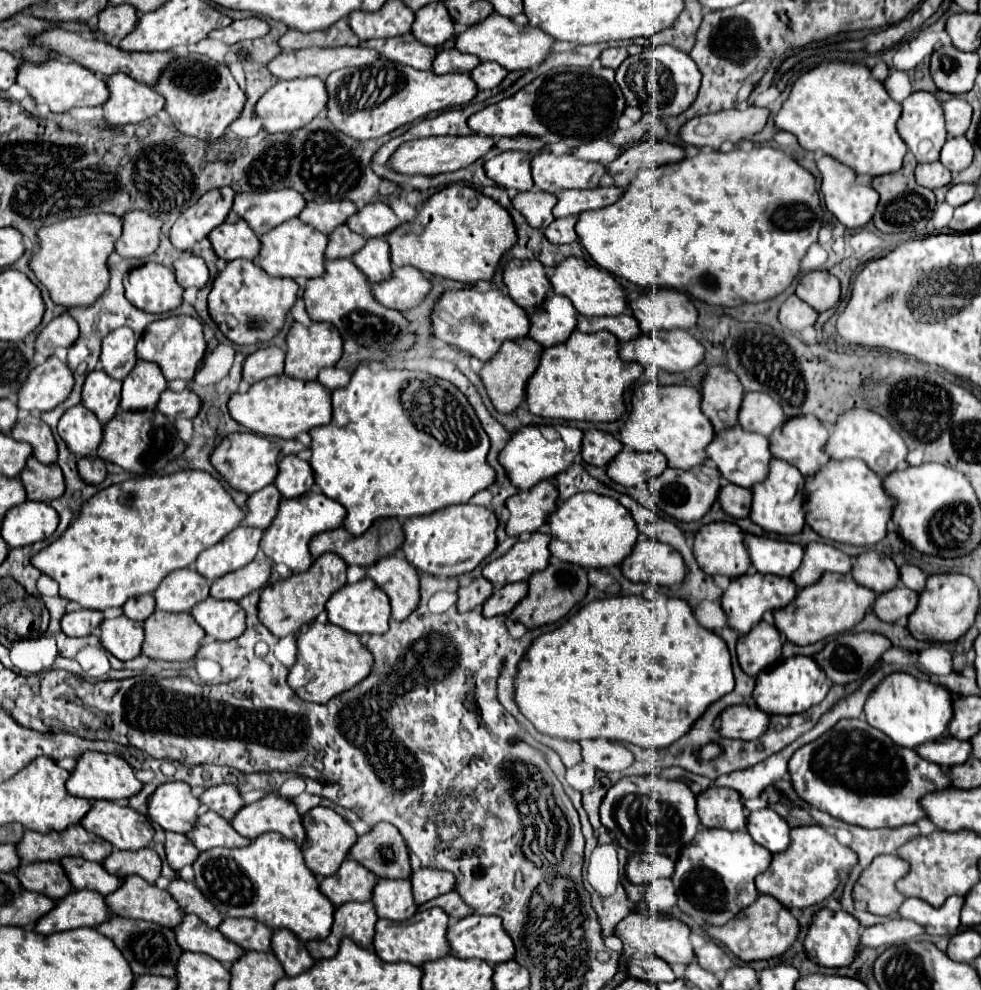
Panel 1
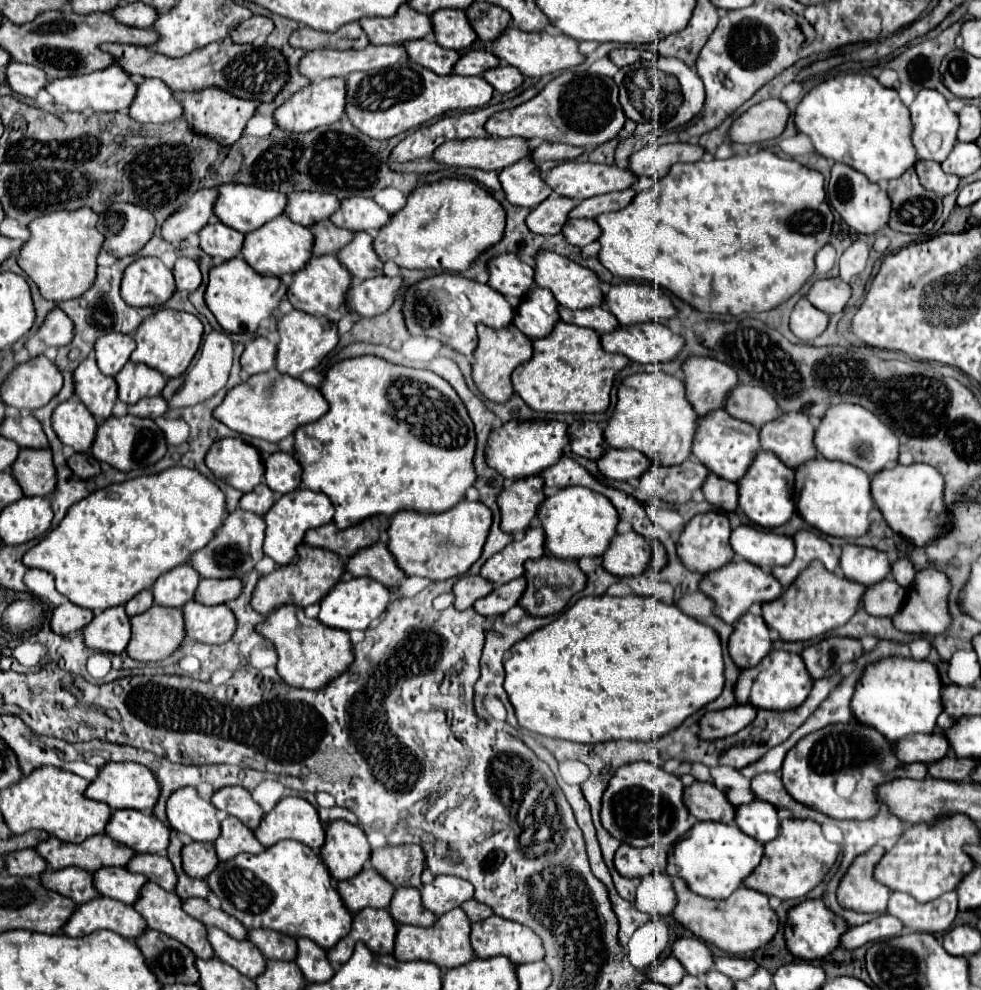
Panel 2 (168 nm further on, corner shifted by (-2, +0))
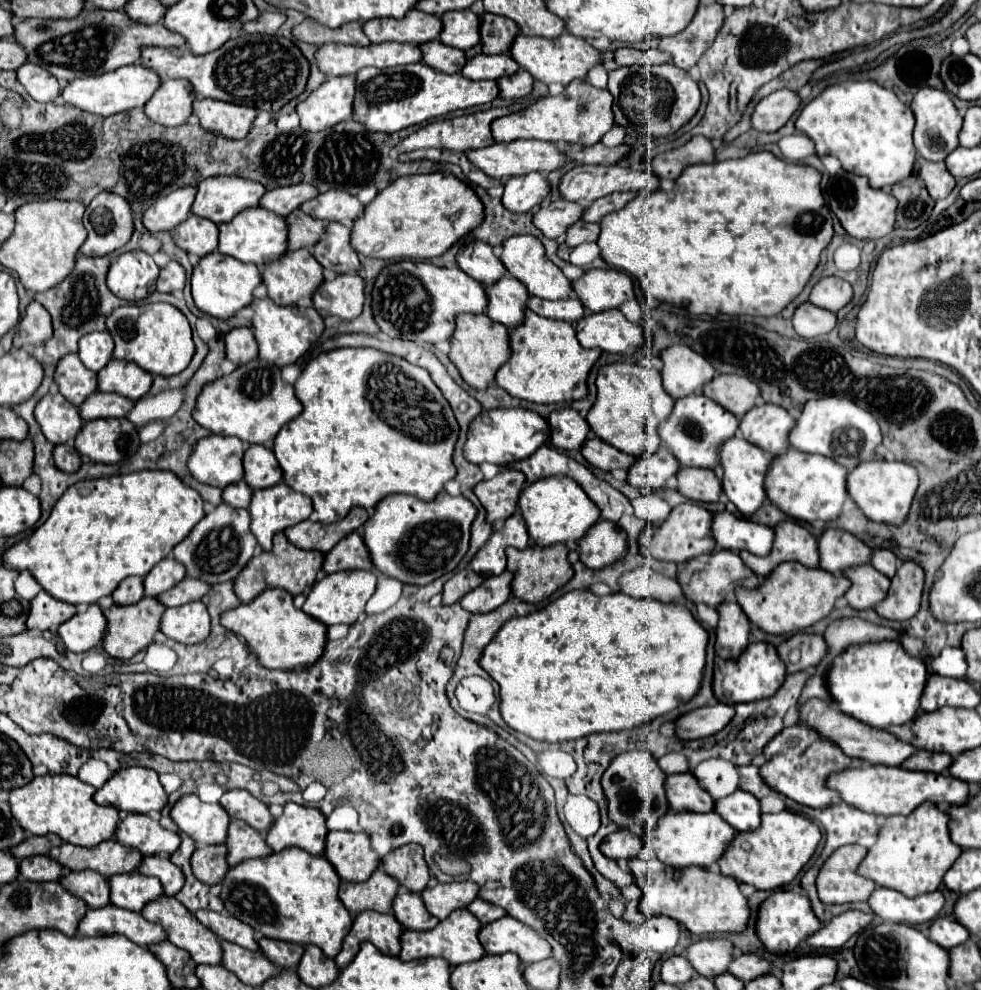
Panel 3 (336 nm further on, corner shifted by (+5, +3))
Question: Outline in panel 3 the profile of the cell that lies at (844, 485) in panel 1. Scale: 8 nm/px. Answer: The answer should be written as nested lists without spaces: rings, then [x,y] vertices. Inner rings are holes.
[[[789,448],[771,460],[765,478],[765,494],[771,504],[775,504],[791,518],[801,522],[831,522],[839,516],[839,510],[847,500],[845,480],[847,470],[843,470],[843,466],[839,466],[835,460]]]

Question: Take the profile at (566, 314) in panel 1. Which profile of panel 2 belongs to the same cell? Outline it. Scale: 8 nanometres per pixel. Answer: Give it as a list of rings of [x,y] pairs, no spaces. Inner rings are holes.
[[[534,287],[516,309],[514,325],[528,339],[542,339],[560,321],[558,309],[560,309],[560,303],[548,289]]]

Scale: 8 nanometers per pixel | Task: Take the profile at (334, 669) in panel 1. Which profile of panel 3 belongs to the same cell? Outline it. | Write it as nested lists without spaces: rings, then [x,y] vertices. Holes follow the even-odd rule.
[[[267,588],[253,602],[239,604],[237,608],[223,612],[221,626],[237,636],[243,636],[247,648],[257,654],[257,660],[265,668],[271,670],[305,668],[323,654],[323,644],[327,642],[327,626],[295,608],[291,594],[283,588]]]

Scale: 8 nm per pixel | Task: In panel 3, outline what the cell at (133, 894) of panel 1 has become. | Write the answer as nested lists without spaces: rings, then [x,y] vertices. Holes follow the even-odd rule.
[[[165,896],[165,898],[159,898],[155,902],[149,902],[145,908],[143,908],[143,918],[153,922],[153,924],[161,924],[169,936],[169,940],[187,950],[191,954],[191,958],[197,962],[197,964],[221,964],[221,956],[223,956],[223,950],[221,950],[221,942],[215,934],[211,934],[211,930],[207,930],[183,904],[177,902],[177,898],[171,898],[171,896]]]

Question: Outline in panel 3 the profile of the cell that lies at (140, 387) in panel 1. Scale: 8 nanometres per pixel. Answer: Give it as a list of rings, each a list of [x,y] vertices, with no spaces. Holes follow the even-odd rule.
[[[109,360],[107,366],[97,372],[99,392],[117,392],[129,400],[143,398],[149,392],[151,382],[151,374],[121,360]]]

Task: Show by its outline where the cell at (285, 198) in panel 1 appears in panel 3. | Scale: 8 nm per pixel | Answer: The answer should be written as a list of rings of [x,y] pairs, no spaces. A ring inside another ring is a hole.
[[[211,176],[197,184],[191,212],[215,224],[229,222],[243,208],[259,206],[263,192],[265,188],[253,180],[243,180],[239,176]]]

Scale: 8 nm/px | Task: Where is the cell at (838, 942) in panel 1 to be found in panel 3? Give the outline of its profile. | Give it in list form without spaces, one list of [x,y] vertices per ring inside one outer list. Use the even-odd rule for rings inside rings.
[[[777,890],[775,894],[771,894],[761,902],[757,912],[755,932],[769,952],[785,954],[785,952],[793,952],[803,942],[803,938],[811,936],[813,930],[819,930],[819,926],[821,922],[819,918],[815,918],[805,894],[799,894],[793,890]]]

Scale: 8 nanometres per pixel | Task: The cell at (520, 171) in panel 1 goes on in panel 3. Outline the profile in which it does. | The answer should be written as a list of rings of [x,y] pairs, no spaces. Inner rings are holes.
[[[527,174],[525,178],[509,178],[505,182],[503,206],[511,212],[523,214],[543,204],[549,194],[551,194],[551,188],[543,174]]]

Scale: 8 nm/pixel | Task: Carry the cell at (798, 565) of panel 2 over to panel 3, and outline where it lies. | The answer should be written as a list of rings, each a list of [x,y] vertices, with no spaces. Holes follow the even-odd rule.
[[[779,522],[775,528],[775,540],[773,548],[767,556],[755,556],[747,550],[741,550],[739,556],[741,560],[761,578],[765,578],[775,566],[779,566],[785,560],[799,562],[807,568],[817,568],[819,566],[819,550],[817,550],[817,540],[811,536],[809,530],[799,526],[797,522]]]

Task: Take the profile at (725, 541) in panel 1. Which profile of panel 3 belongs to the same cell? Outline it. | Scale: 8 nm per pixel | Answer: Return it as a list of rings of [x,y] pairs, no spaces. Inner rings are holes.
[[[689,502],[675,506],[669,512],[667,520],[661,526],[653,528],[651,544],[649,544],[649,552],[655,560],[665,560],[665,562],[675,562],[675,564],[687,562],[687,558],[709,554],[715,548],[717,546],[711,534],[711,512],[707,512],[705,508],[697,504],[689,504]]]

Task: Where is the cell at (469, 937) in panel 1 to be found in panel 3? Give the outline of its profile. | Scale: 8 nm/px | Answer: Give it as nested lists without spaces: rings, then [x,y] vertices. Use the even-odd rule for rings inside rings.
[[[505,916],[481,928],[479,942],[485,946],[487,954],[515,952],[523,964],[539,962],[551,956],[551,946],[527,924]]]

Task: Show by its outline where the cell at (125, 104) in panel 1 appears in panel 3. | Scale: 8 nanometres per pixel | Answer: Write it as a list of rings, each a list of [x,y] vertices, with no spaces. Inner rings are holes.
[[[165,80],[147,102],[145,114],[161,126],[181,126],[193,114],[195,92],[189,80]]]

